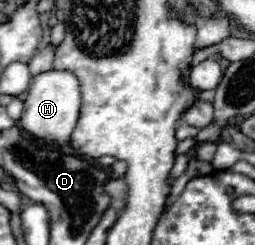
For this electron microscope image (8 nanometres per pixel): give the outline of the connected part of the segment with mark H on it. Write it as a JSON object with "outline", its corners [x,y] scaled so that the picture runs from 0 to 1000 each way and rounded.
{"outline":[[[192,286],[129,318],[122,359],[106,367],[98,392],[98,449],[75,490],[75,514],[106,547],[137,555],[145,571],[192,596],[255,596],[278,571],[294,498],[310,490],[310,433],[318,433],[318,384],[310,384],[310,335],[294,302]]]}

